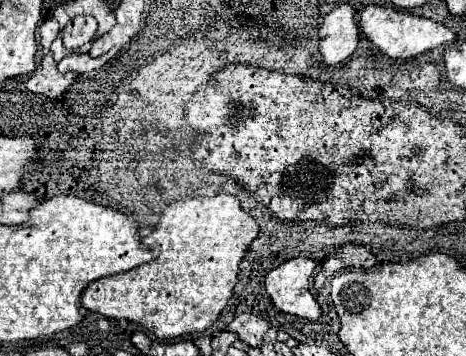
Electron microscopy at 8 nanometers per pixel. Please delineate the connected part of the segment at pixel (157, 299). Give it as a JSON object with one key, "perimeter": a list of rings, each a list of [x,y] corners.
{"perimeter":[[[214,195],[214,197],[184,197],[172,201],[164,207],[158,225],[142,245],[154,253],[154,261],[136,267],[122,275],[110,275],[106,279],[96,279],[82,291],[82,307],[100,313],[110,319],[128,319],[150,329],[158,339],[174,339],[188,333],[198,333],[210,327],[220,311],[232,297],[232,289],[238,279],[240,261],[248,245],[258,237],[258,223],[250,213],[246,213],[234,195]]]}

